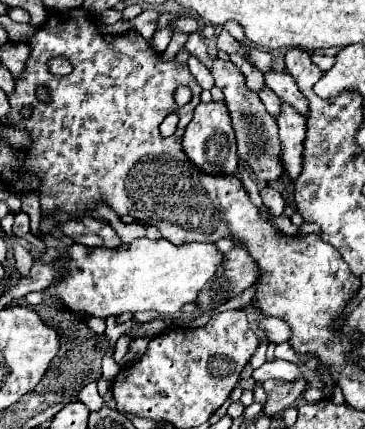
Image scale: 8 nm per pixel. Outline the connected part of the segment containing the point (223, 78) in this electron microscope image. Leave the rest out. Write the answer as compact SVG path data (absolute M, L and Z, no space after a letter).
M216 59L212 67L212 75L216 79L216 87L222 89L230 117L232 117L232 127L236 131L236 141L238 141L238 157L240 161L246 161L250 165L250 171L256 175L260 181L278 181L284 175L284 165L280 159L280 139L278 139L278 123L268 111L264 109L262 101L258 99L258 93L250 91L244 83L242 71L230 63Z

